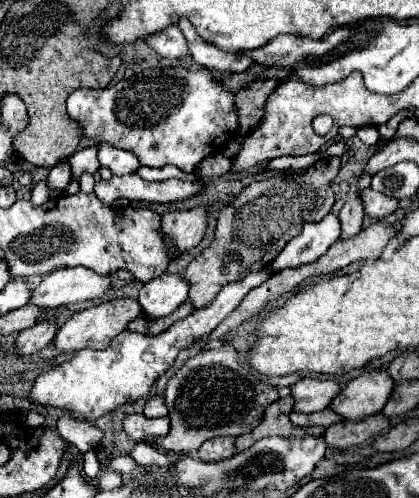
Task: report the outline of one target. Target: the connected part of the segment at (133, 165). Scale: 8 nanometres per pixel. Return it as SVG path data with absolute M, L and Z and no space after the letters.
M100 144L98 160L100 160L102 166L108 166L118 176L132 174L132 172L136 172L140 168L140 160L136 158L136 154L132 154L128 150L114 148L110 144Z

